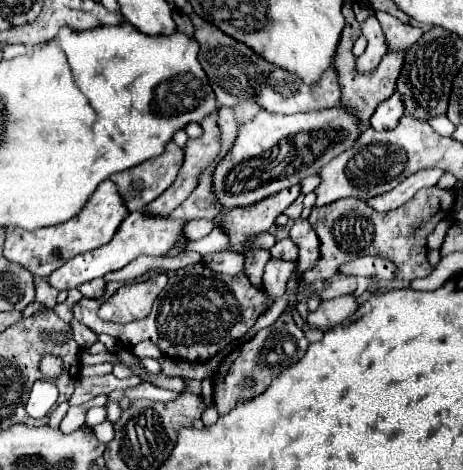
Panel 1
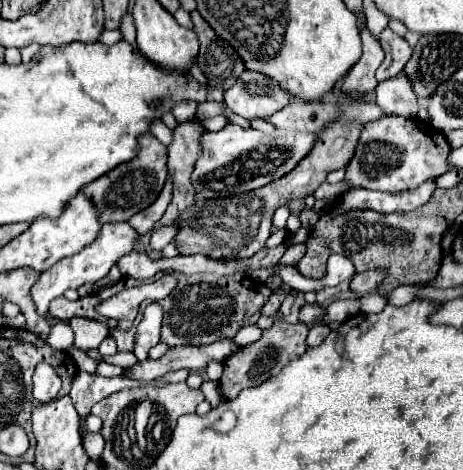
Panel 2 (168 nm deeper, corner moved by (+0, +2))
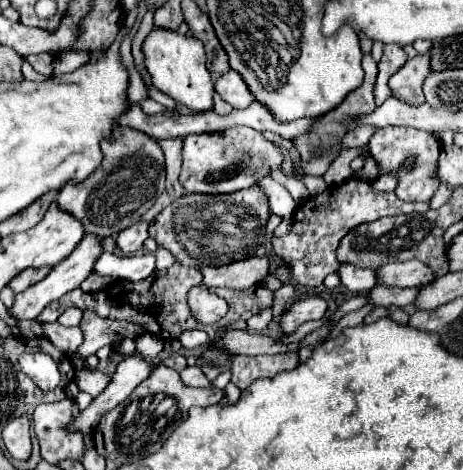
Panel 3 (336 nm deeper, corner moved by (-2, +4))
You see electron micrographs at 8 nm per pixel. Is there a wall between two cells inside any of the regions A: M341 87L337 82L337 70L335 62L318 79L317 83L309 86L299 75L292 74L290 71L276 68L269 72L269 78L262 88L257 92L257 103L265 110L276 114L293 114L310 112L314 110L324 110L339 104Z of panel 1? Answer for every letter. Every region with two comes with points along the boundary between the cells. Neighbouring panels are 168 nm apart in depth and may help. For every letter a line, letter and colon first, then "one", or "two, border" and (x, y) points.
A: one

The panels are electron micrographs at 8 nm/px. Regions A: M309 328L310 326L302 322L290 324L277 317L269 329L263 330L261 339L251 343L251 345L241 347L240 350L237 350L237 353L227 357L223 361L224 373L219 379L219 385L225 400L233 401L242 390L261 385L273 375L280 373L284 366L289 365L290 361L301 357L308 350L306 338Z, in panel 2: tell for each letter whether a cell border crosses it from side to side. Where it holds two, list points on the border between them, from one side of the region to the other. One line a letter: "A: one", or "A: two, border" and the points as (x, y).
A: one

